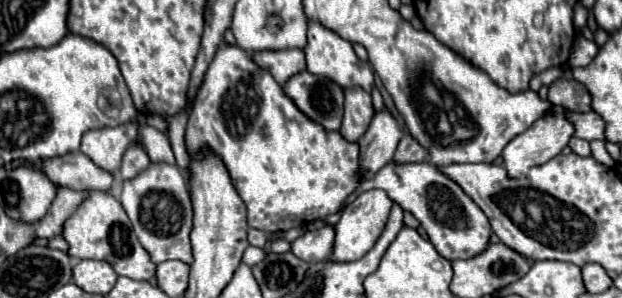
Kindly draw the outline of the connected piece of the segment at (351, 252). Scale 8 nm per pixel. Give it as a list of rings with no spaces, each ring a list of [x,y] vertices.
[[[384,190],[362,192],[354,202],[350,202],[344,208],[338,224],[334,226],[336,228],[336,242],[334,242],[334,252],[332,252],[330,260],[352,262],[352,260],[362,258],[376,244],[378,236],[382,234],[386,220],[388,220],[388,214],[390,214],[390,208],[392,208],[392,200],[388,198],[388,194]]]

